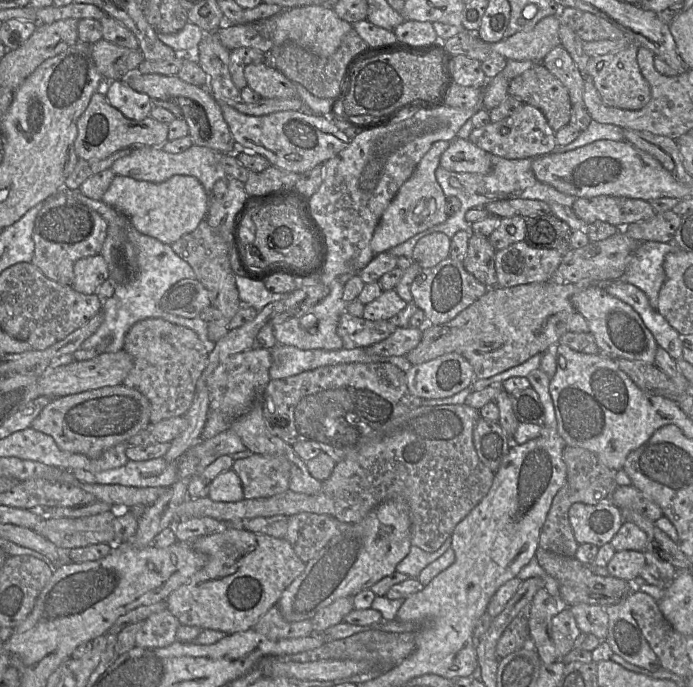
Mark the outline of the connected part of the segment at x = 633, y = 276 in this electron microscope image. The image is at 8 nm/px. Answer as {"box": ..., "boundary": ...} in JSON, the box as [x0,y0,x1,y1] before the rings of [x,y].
{"box":[621,242,677,310],"boundary":[[[638,242],[621,277],[642,290],[655,310],[658,307],[659,291],[665,281],[664,258],[666,254],[675,250],[677,248],[673,242]]]}

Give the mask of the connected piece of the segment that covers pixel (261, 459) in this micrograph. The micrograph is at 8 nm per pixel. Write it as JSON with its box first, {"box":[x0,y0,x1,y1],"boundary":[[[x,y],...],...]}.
{"box":[232,453,291,498],"boundary":[[[253,453],[235,460],[232,469],[241,479],[244,498],[271,497],[289,489],[291,463],[285,456]]]}

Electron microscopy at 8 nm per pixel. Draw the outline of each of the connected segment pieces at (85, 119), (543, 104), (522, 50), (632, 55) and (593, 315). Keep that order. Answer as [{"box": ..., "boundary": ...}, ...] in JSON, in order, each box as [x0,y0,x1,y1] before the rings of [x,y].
[{"box":[75,92,168,160],"boundary":[[[100,92],[93,94],[86,110],[77,121],[78,135],[75,140],[75,153],[79,159],[103,160],[125,148],[162,147],[168,141],[168,124],[151,116],[142,121],[126,118],[113,107]]]},{"box":[508,63,572,132],"boundary":[[[541,63],[511,80],[508,95],[538,108],[555,132],[569,124],[572,107],[569,93]]]},{"box":[491,15,560,62],"boundary":[[[556,15],[547,16],[531,30],[518,32],[491,44],[492,51],[507,61],[541,62],[553,48],[560,45],[559,27]]]},{"box":[586,44,650,110],"boundary":[[[637,44],[604,55],[590,57],[586,66],[586,79],[590,79],[602,101],[612,107],[639,110],[650,100],[650,87],[637,63]]]},{"box":[571,284,657,364],"boundary":[[[592,284],[571,297],[576,312],[587,321],[589,332],[594,336],[602,353],[611,358],[623,358],[654,364],[657,342],[640,315],[627,303],[610,295],[605,286]]]}]

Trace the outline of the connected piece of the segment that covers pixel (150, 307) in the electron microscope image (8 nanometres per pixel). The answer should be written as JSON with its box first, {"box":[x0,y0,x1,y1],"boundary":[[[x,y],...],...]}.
{"box":[73,189,215,353],"boundary":[[[80,189],[73,190],[73,195],[78,201],[98,212],[109,225],[124,227],[127,238],[134,247],[138,263],[137,278],[127,284],[117,284],[113,296],[104,300],[103,322],[95,333],[81,344],[81,348],[90,349],[96,347],[104,338],[111,336],[112,342],[106,347],[105,352],[121,351],[123,350],[125,336],[135,323],[147,318],[163,318],[172,324],[193,330],[198,335],[207,352],[211,353],[215,347],[215,342],[208,337],[208,323],[206,321],[202,320],[199,316],[195,318],[176,316],[163,311],[160,307],[161,298],[174,284],[183,279],[196,278],[192,267],[179,257],[170,245],[141,234],[126,216],[108,206],[102,200],[88,198]]]}

